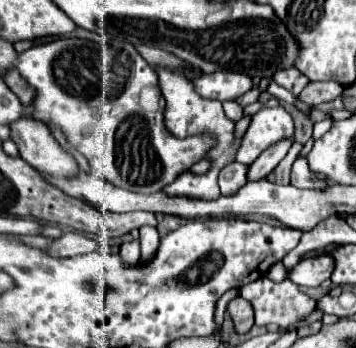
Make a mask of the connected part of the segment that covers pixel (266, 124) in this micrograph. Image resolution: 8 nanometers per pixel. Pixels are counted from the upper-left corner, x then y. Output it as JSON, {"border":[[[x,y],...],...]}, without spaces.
{"border":[[[261,107],[243,135],[241,149],[237,151],[237,161],[251,165],[267,147],[285,139],[291,139],[295,133],[293,119],[283,107]]]}

